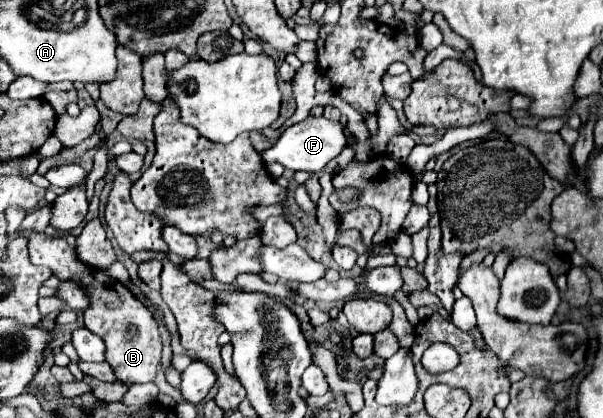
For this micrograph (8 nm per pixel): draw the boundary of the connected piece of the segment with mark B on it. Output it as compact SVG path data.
M23 233L23 237L27 237L29 241L29 258L33 264L45 265L59 279L65 279L65 281L71 279L73 283L79 283L87 291L91 305L83 313L85 327L105 341L107 363L113 367L117 381L125 385L153 381L161 365L163 345L161 345L159 327L151 317L151 313L147 311L147 307L123 283L107 277L99 269L93 269L81 263L77 259L75 249L69 247L65 239L57 235L45 235L45 233Z

